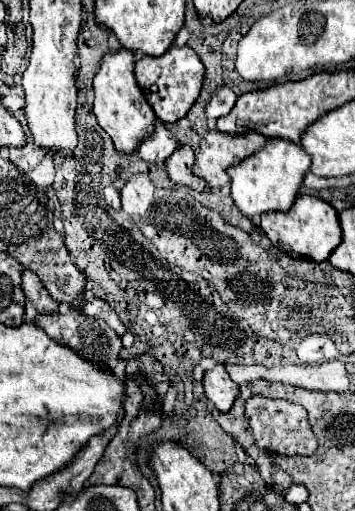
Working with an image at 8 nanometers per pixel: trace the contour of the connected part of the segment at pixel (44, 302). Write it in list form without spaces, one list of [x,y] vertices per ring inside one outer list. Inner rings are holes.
[[[34,271],[22,273],[22,291],[26,295],[26,321],[34,319],[38,313],[54,313],[58,311],[58,303],[44,291],[40,279],[36,279]]]

